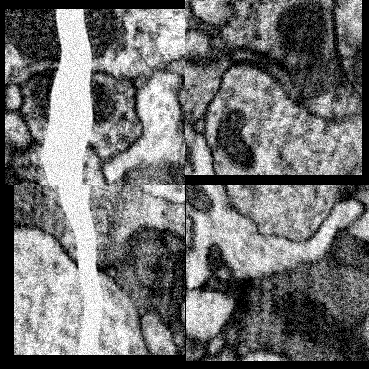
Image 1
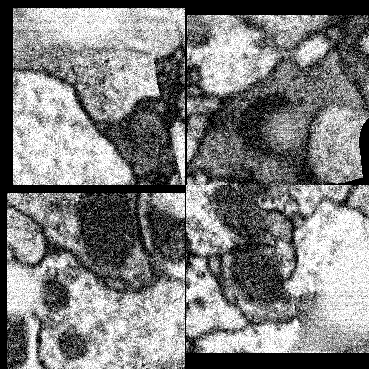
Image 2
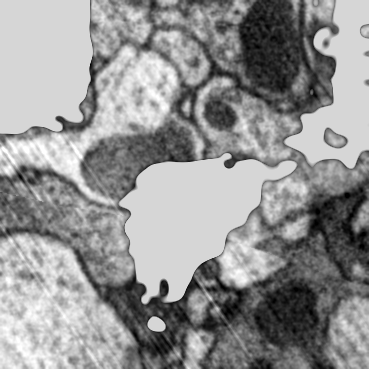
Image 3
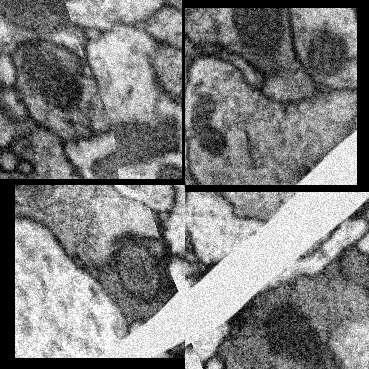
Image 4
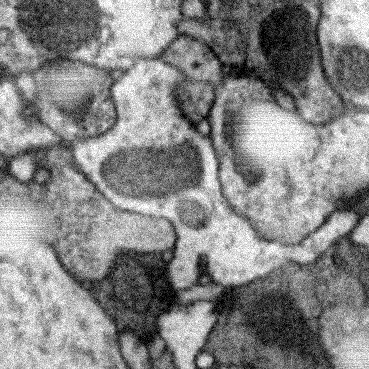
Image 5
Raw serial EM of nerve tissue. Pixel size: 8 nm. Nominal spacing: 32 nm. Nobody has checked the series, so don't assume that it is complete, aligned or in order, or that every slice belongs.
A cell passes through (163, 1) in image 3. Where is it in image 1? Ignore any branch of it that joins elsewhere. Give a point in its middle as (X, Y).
(211, 8)

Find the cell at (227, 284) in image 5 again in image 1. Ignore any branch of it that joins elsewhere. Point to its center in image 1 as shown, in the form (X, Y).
(166, 175)

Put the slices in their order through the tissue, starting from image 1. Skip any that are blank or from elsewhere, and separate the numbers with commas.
1, 4, 5, 2, 3

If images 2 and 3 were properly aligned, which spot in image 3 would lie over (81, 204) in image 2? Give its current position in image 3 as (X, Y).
(245, 26)

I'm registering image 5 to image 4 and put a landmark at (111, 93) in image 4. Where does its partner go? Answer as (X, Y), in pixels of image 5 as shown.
(129, 125)

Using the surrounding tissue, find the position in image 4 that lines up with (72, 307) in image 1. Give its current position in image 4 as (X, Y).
(73, 310)

